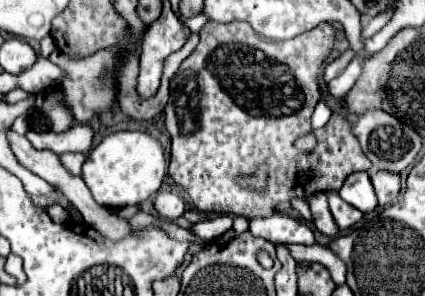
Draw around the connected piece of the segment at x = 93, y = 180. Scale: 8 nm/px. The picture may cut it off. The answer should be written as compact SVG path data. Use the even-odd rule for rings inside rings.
M118 131L104 137L82 165L82 179L88 185L94 201L108 209L136 205L154 195L166 175L164 149L158 139L142 131Z

